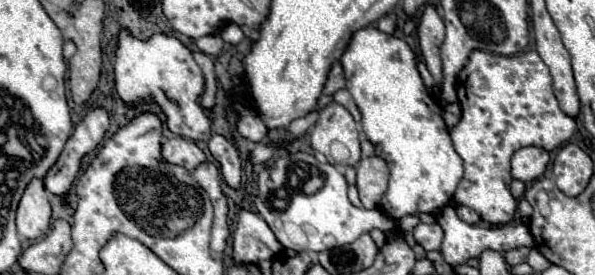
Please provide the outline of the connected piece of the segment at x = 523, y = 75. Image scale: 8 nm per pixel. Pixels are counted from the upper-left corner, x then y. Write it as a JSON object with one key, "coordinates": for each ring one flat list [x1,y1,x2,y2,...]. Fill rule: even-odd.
{"coordinates":[[473,51,459,71,457,95,463,103,461,125,451,129,453,147,463,159,465,175,455,191,455,203,475,209,483,221,509,223,517,213,517,201,509,191,511,157,525,145,553,151,575,131,575,119,567,117,553,95,551,75,537,51,513,57]]}

